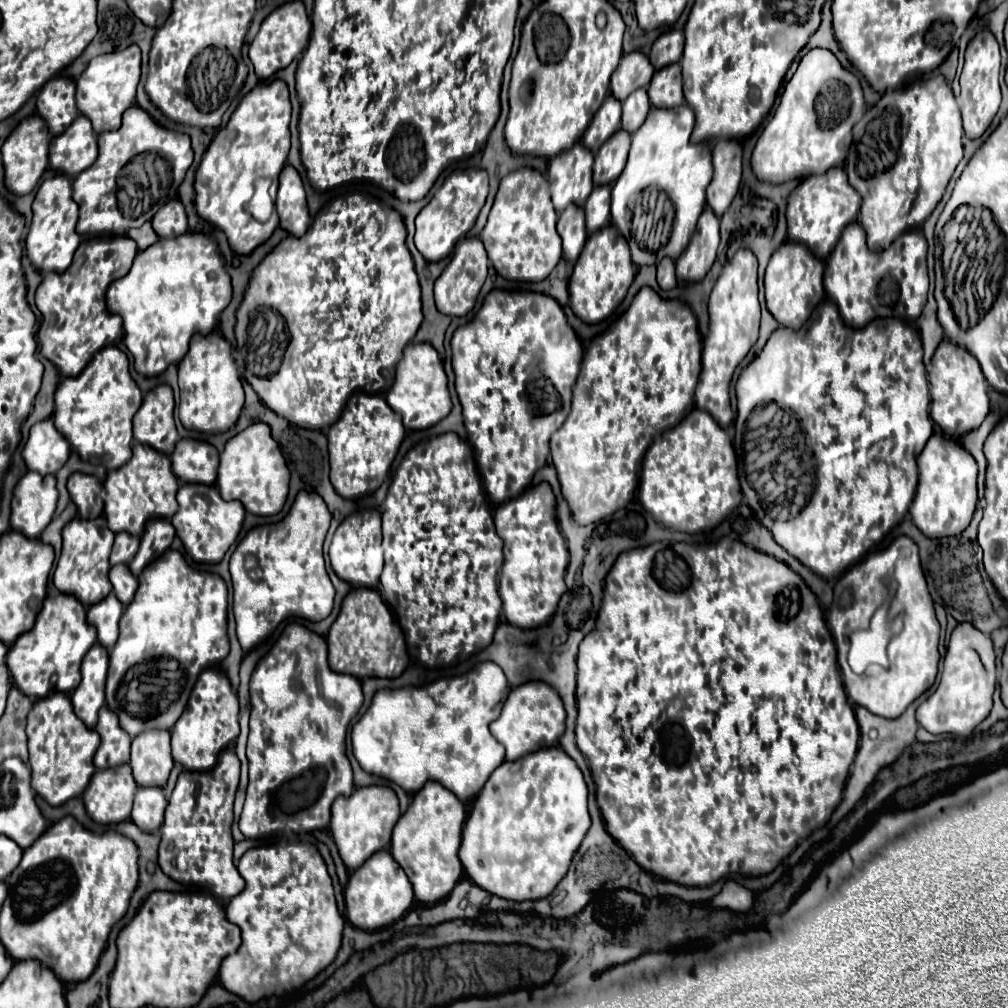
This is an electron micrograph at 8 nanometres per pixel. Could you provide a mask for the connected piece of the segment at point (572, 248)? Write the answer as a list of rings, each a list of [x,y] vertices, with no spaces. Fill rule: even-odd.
[[[571,204],[571,208],[567,208],[567,212],[559,216],[557,232],[563,240],[563,258],[569,262],[575,262],[587,240],[583,208],[575,208],[575,204]]]

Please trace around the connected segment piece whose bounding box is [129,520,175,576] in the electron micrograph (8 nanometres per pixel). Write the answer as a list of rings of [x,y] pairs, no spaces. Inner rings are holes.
[[[151,520],[145,528],[145,534],[141,536],[141,546],[135,556],[135,560],[129,564],[131,572],[135,576],[141,574],[141,570],[151,564],[155,558],[159,558],[173,542],[175,528],[169,520]]]

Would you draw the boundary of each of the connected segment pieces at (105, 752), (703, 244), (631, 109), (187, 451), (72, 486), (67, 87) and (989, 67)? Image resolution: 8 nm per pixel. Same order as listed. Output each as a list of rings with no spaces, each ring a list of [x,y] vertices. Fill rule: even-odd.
[[[107,706],[99,710],[99,722],[95,730],[101,736],[101,746],[95,752],[95,760],[93,760],[95,766],[101,770],[101,768],[115,768],[119,764],[127,764],[131,738],[119,726],[117,716]]]
[[[705,208],[703,216],[699,218],[695,236],[691,236],[691,244],[675,260],[677,278],[685,282],[703,280],[715,262],[717,248],[719,248],[719,220],[711,212],[711,208]]]
[[[639,88],[635,90],[625,102],[623,102],[623,120],[621,120],[621,128],[629,134],[635,134],[639,130],[639,126],[645,122],[647,112],[651,108],[651,102],[647,98],[647,90]]]
[[[183,438],[177,442],[177,448],[171,456],[171,468],[181,482],[197,482],[213,486],[217,480],[219,452],[215,446]]]
[[[73,474],[67,482],[79,518],[93,520],[103,512],[103,484],[89,474]]]
[[[51,78],[37,96],[37,112],[47,122],[49,132],[59,136],[79,116],[75,106],[75,82],[71,78]]]
[[[983,30],[969,42],[965,50],[965,66],[961,72],[961,120],[967,138],[981,138],[999,110],[1001,104],[999,70],[1001,70],[999,44],[989,30]]]

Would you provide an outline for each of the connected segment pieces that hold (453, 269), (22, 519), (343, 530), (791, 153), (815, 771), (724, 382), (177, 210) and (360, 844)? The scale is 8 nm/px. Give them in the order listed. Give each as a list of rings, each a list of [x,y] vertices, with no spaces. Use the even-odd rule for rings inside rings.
[[[465,238],[455,246],[453,258],[449,266],[443,270],[443,274],[435,282],[435,304],[437,310],[447,316],[465,316],[475,306],[475,298],[487,278],[489,260],[487,252],[483,248],[483,242],[479,238]]]
[[[27,472],[13,492],[11,528],[27,538],[39,538],[55,514],[57,498],[55,476]]]
[[[369,510],[363,514],[351,514],[347,516],[331,542],[329,548],[329,560],[335,570],[335,574],[355,586],[365,588],[377,588],[379,576],[383,570],[383,548],[381,548],[381,514],[377,510]]]
[[[823,48],[809,50],[801,62],[793,78],[787,82],[785,92],[781,94],[781,102],[773,114],[773,118],[767,122],[767,128],[761,132],[757,146],[751,156],[751,166],[757,178],[781,184],[793,178],[805,178],[811,174],[823,174],[833,166],[841,166],[847,148],[851,144],[851,130],[857,124],[857,120],[863,116],[865,100],[859,80],[847,72],[839,60]],[[827,80],[841,80],[845,86],[849,86],[849,98],[851,98],[851,112],[837,128],[833,130],[821,130],[817,124],[817,112],[815,112],[815,98]]]
[[[721,538],[717,544],[707,545],[679,542],[672,546],[672,550],[687,562],[693,575],[691,586],[683,592],[661,588],[653,578],[653,572],[649,574],[657,554],[657,544],[623,552],[607,574],[605,596],[595,630],[587,634],[579,646],[577,748],[589,760],[589,768],[597,784],[597,804],[607,832],[643,870],[681,886],[709,886],[727,876],[731,866],[733,872],[745,870],[749,876],[763,876],[775,870],[777,864],[795,850],[801,838],[807,838],[811,832],[821,828],[841,802],[849,766],[857,754],[859,726],[843,690],[833,636],[825,624],[815,594],[807,584],[803,584],[799,574],[791,572],[787,564],[773,556],[763,556],[763,552],[755,552],[731,538]]]
[[[749,248],[737,254],[723,266],[709,300],[709,334],[703,346],[703,372],[695,392],[695,406],[711,412],[711,416],[727,428],[733,420],[729,386],[735,368],[747,356],[759,338],[759,300],[757,300],[757,258]]]
[[[169,200],[151,220],[153,230],[159,238],[175,238],[187,232],[185,208],[179,200]]]
[[[389,786],[357,788],[349,798],[339,796],[331,808],[331,836],[337,844],[339,856],[349,870],[359,868],[371,854],[383,850],[391,842],[393,826],[399,820],[399,800]]]

